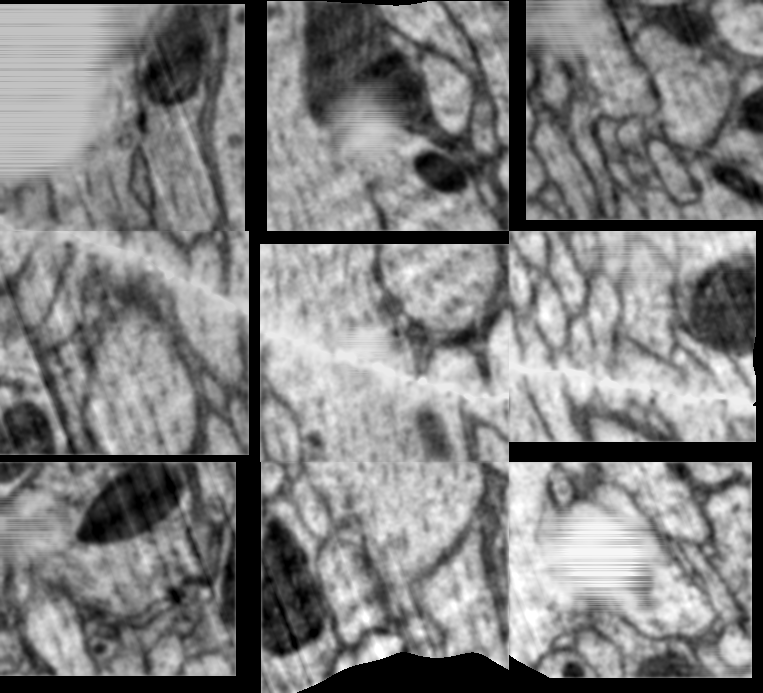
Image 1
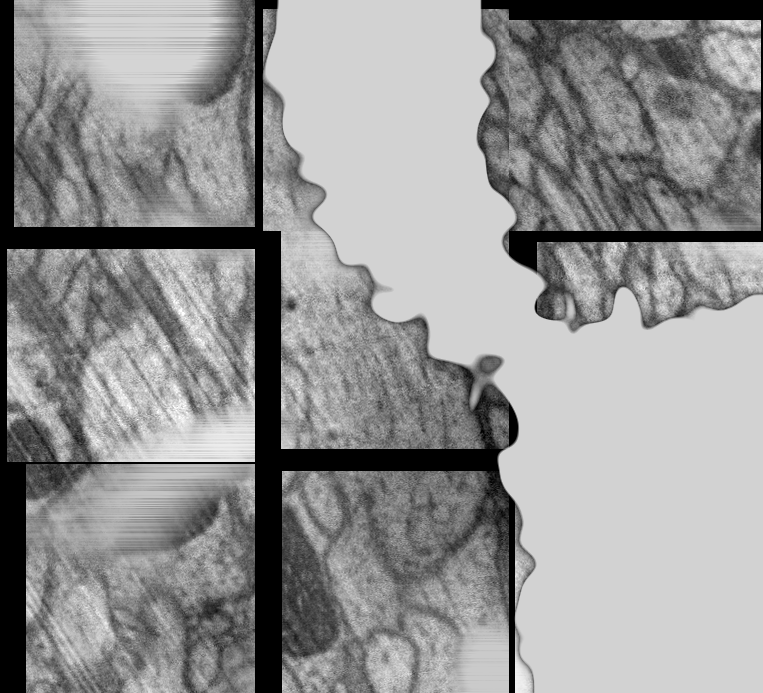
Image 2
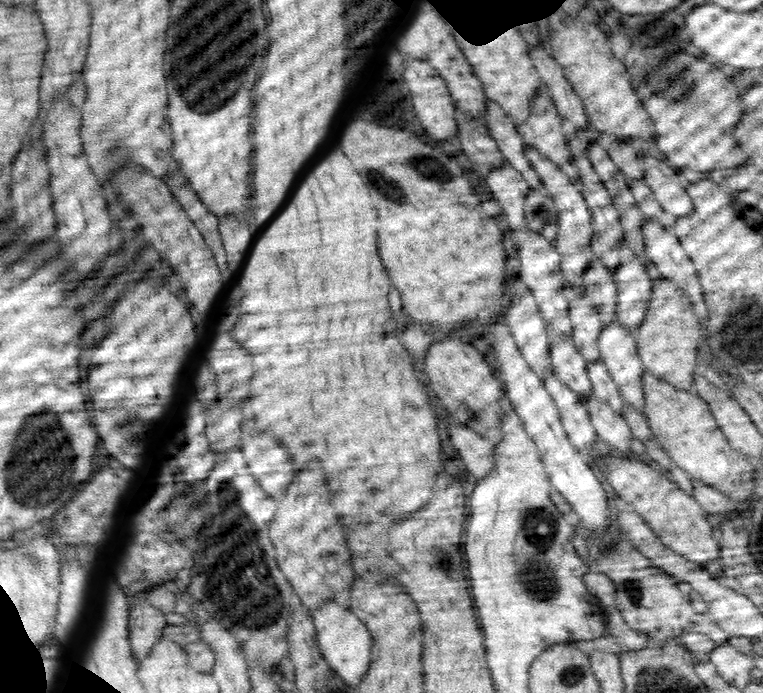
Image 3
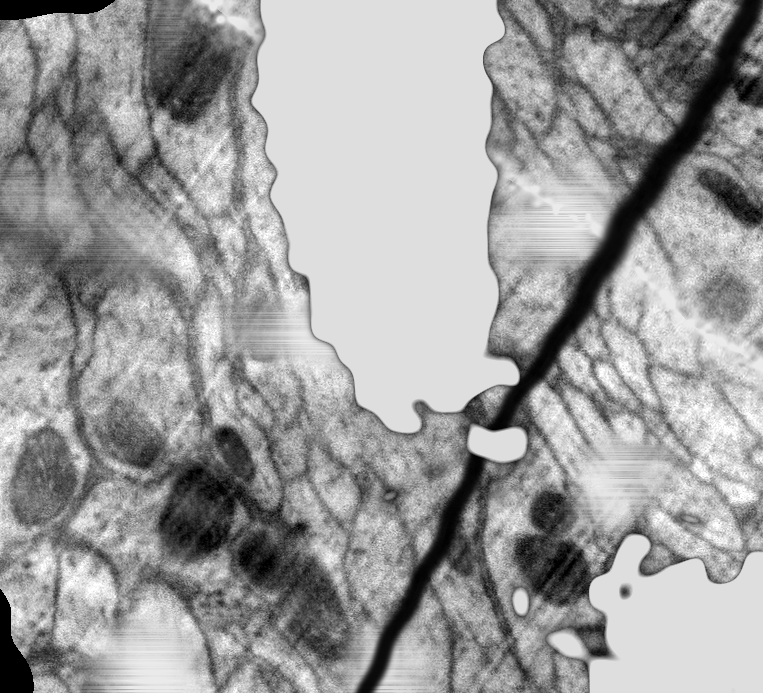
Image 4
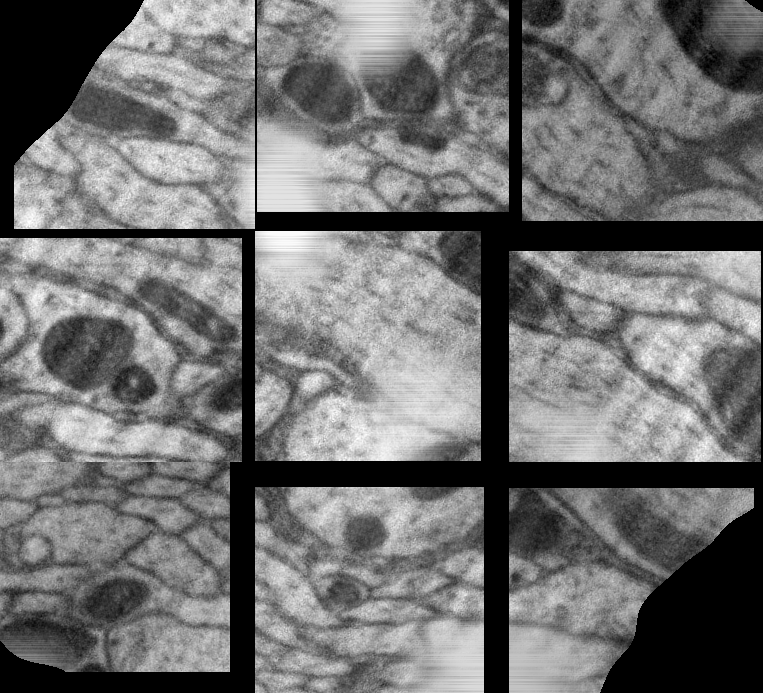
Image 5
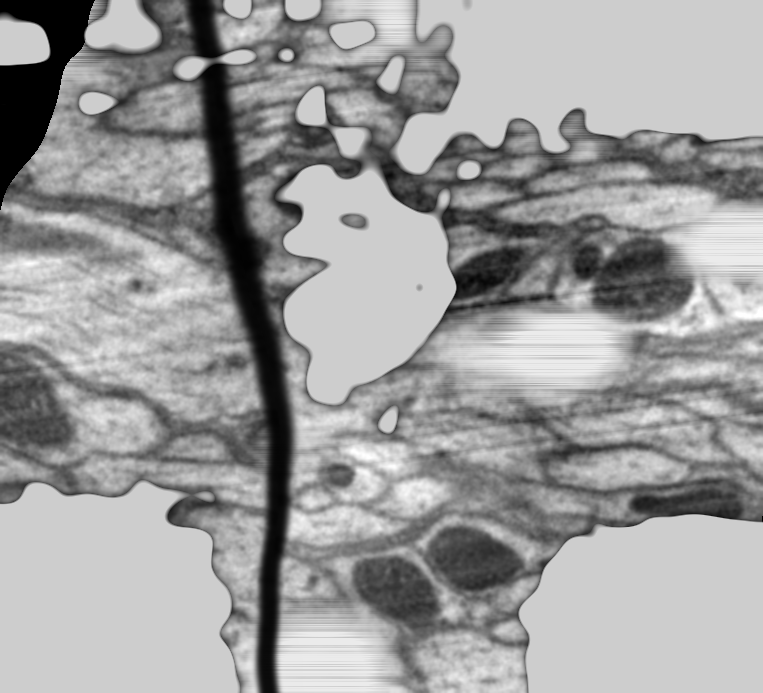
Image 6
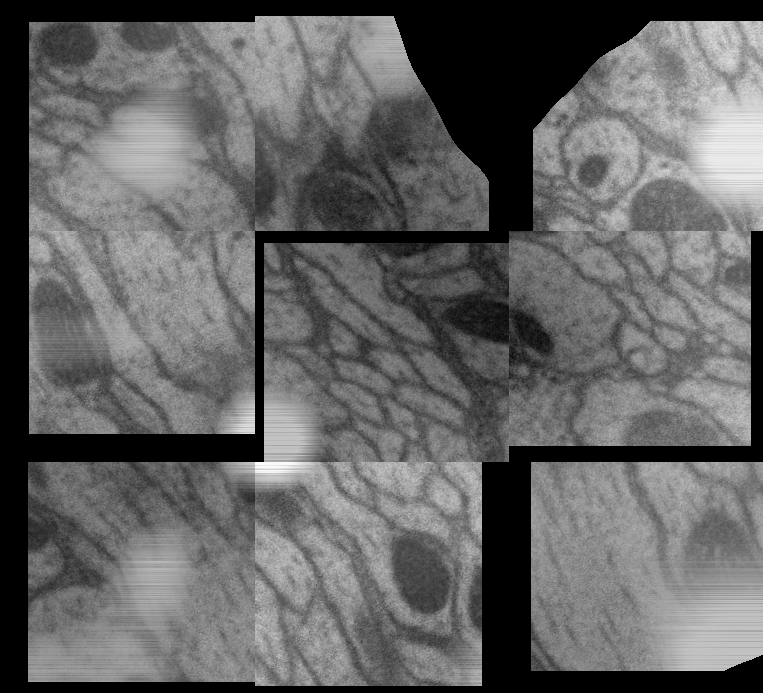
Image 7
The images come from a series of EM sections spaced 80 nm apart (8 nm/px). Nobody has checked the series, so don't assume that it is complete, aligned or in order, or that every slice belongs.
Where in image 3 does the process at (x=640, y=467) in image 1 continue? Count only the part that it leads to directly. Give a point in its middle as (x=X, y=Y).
(x=677, y=519)

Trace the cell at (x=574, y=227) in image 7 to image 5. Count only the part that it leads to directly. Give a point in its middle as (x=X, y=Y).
(x=76, y=427)

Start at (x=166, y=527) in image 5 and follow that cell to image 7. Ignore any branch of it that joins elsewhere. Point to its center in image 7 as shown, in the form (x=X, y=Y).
(x=362, y=402)

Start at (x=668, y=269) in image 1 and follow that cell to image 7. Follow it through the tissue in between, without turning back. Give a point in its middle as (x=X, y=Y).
(x=361, y=461)

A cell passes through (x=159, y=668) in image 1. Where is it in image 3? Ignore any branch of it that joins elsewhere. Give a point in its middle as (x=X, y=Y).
(x=146, y=621)

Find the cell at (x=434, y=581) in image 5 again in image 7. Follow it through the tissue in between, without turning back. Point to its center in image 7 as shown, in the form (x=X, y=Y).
(x=62, y=103)

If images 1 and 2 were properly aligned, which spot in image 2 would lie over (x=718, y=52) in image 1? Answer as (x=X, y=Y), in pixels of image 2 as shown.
(x=711, y=86)

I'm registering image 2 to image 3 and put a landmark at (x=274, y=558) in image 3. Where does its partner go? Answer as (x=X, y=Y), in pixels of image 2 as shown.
(x=331, y=582)

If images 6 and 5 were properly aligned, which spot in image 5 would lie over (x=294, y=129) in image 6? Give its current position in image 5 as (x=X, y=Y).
(x=353, y=598)

